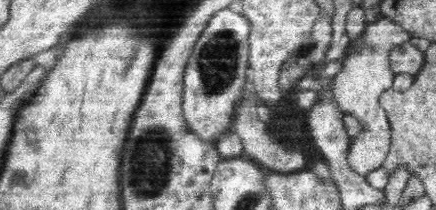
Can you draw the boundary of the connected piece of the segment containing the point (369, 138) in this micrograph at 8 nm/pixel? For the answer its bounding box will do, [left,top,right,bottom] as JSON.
[332,57,395,176]

